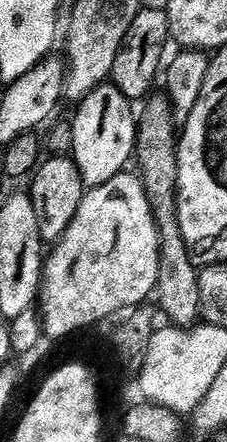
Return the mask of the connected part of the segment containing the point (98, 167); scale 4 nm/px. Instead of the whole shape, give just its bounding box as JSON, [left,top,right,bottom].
[70,81,137,188]

